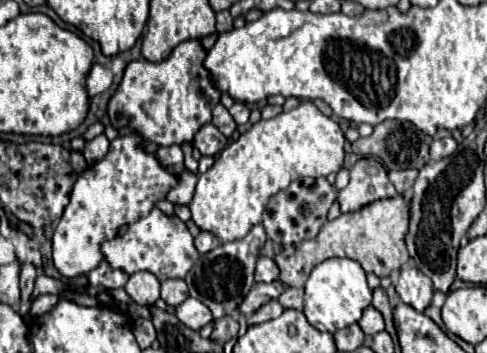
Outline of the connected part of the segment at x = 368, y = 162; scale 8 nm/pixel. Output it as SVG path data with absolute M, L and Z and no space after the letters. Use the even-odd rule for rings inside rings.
M359 159L351 169L351 181L345 189L339 191L339 205L341 213L357 211L377 199L393 197L397 189L387 177L387 169L379 163L379 159Z

